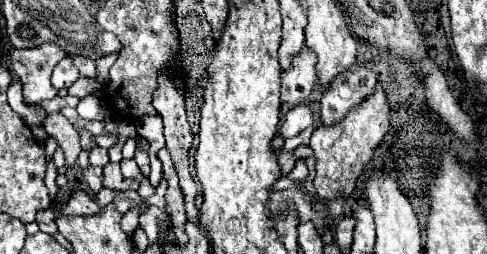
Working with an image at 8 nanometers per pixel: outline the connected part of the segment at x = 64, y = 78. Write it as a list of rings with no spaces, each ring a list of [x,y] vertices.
[[[63,58],[63,60],[55,66],[51,82],[53,82],[53,86],[55,86],[57,90],[61,90],[61,88],[71,86],[77,78],[79,78],[79,70],[77,70],[77,66],[71,62],[71,58]]]

